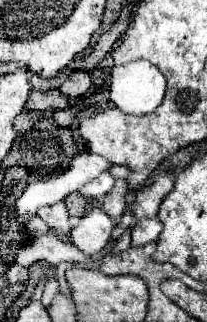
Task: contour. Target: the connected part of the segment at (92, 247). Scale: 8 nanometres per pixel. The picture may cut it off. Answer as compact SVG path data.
M96 206L70 230L70 244L86 256L94 256L108 246L112 228L112 218L100 206Z

